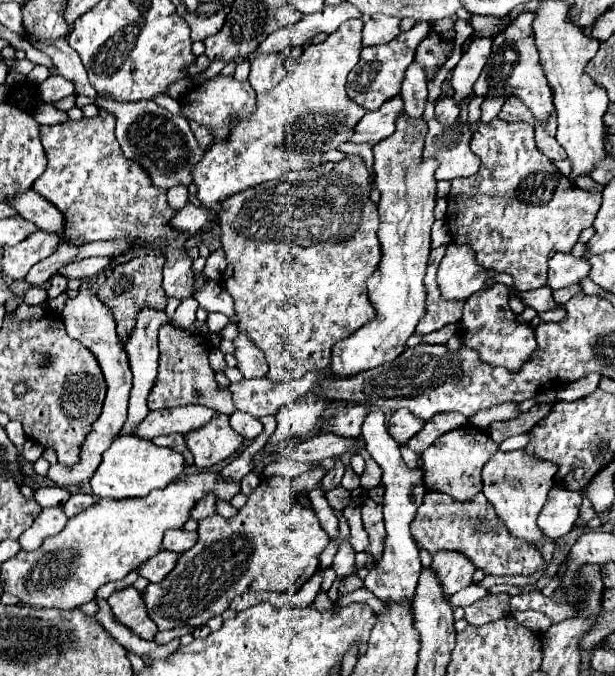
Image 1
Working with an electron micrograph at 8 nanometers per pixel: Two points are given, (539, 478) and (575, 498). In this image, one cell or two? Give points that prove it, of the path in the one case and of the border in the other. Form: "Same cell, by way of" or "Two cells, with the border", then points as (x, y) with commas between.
Two cells, with the border (550, 538), (542, 531), (542, 528), (539, 528), (538, 519), (542, 515), (543, 508), (546, 507), (551, 488), (557, 480)

